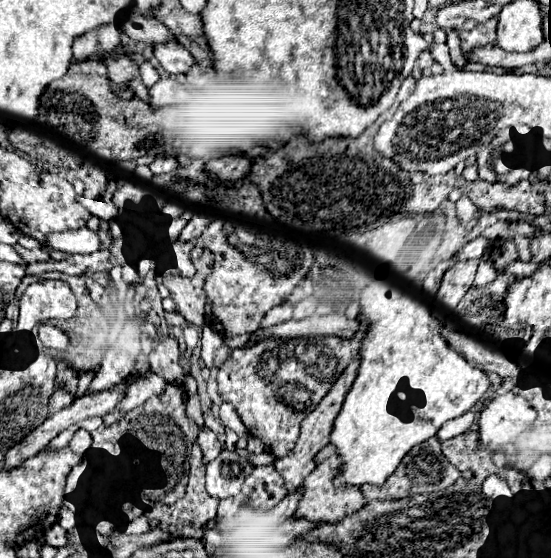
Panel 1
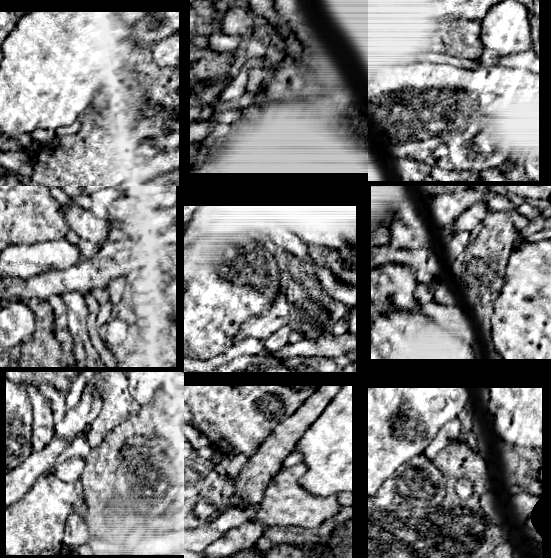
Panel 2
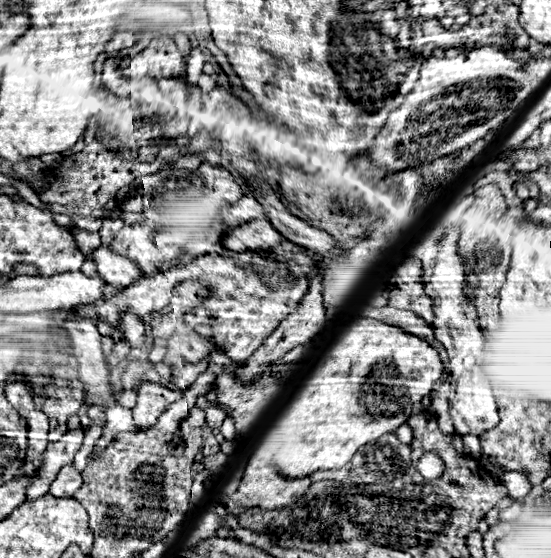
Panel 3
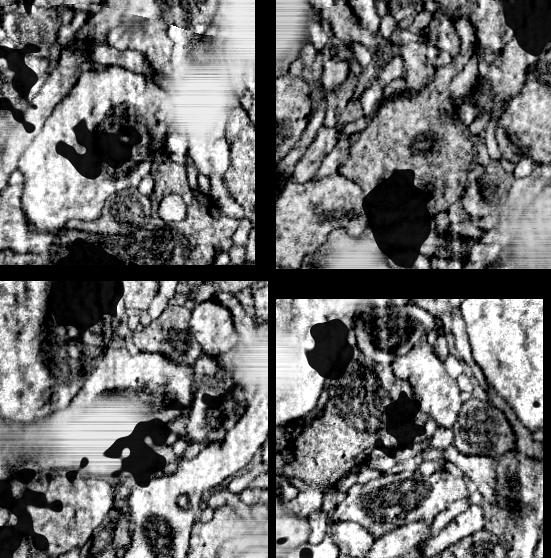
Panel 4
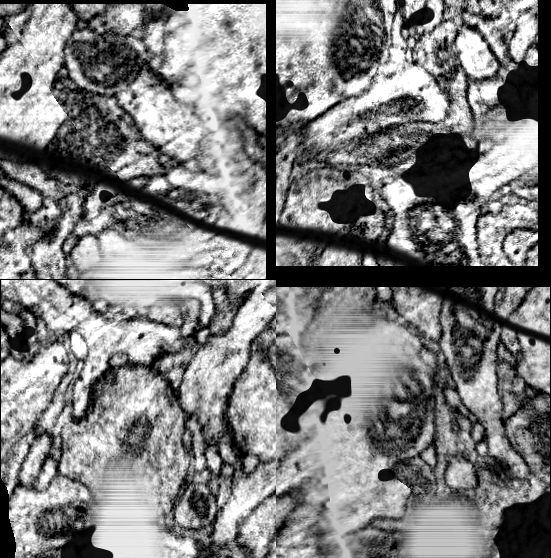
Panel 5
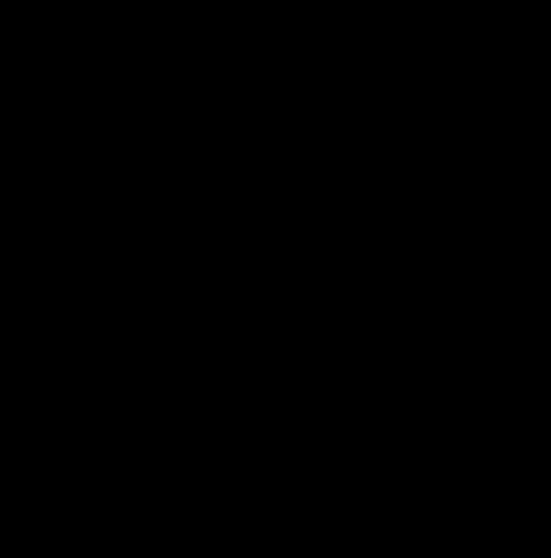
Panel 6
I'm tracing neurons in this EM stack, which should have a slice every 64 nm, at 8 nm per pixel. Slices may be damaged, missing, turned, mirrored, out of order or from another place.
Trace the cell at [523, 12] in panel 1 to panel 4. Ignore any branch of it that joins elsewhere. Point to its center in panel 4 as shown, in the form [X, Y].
[211, 324]

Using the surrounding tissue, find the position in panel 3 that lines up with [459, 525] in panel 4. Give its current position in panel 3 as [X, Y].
[242, 239]

